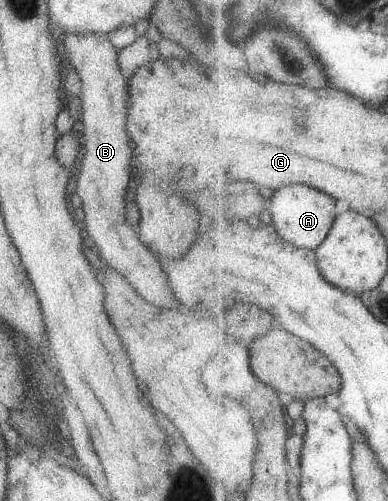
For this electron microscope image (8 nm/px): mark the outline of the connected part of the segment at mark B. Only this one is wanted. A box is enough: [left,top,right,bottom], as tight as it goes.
[57,33,174,308]

